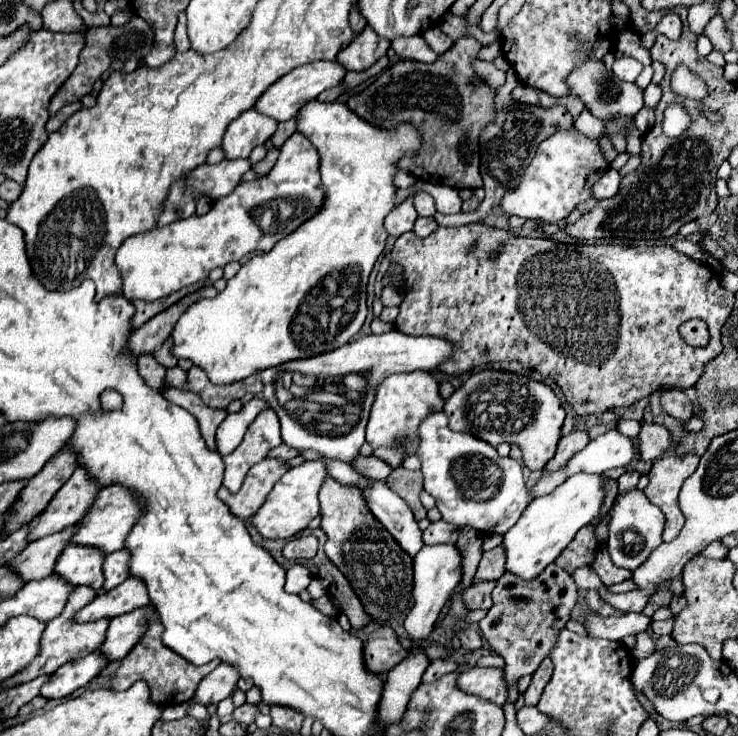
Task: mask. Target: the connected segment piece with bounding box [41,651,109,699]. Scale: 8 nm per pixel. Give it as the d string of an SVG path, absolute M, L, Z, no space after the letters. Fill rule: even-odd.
M99 651L75 659L63 667L59 667L49 681L41 687L41 695L45 699L61 699L71 695L73 691L77 691L79 687L85 687L93 677L99 675L99 671L107 665L109 661L103 661L103 657L99 657Z

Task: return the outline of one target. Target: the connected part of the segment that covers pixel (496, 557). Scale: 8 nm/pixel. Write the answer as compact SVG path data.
M495 547L487 553L483 553L477 573L473 577L473 583L483 583L483 581L495 581L503 575L503 547Z

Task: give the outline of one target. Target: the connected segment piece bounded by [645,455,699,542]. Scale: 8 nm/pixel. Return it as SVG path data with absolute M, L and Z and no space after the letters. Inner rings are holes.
M665 455L659 457L649 471L651 481L645 489L645 495L667 517L662 535L664 542L675 539L685 523L685 517L678 505L679 489L683 481L697 469L697 465L699 457Z

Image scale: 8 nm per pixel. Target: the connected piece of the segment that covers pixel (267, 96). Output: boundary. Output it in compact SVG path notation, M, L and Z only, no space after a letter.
M315 61L315 63L309 63L309 65L301 65L301 67L295 67L291 73L283 75L283 79L275 81L259 99L257 103L253 105L255 111L259 111L261 115L267 115L271 119L275 119L277 123L283 123L283 121L289 121L297 115L299 107L309 101L309 99L315 99L321 91L325 89L331 89L335 85L339 85L345 77L345 69L337 63L337 61Z

